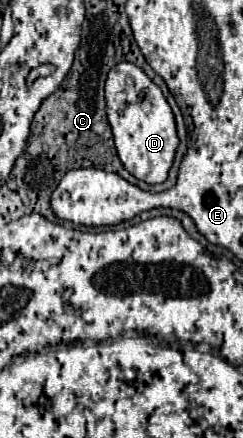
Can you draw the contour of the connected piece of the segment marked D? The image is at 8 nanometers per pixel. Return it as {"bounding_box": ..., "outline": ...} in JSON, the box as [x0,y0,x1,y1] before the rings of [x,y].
{"bounding_box":[105,63,179,185],"outline":[[[117,63],[105,83],[107,117],[115,137],[115,149],[123,167],[139,181],[149,185],[163,183],[167,179],[169,167],[173,165],[175,149],[179,145],[175,119],[169,103],[165,101],[161,89],[133,63]]]}

